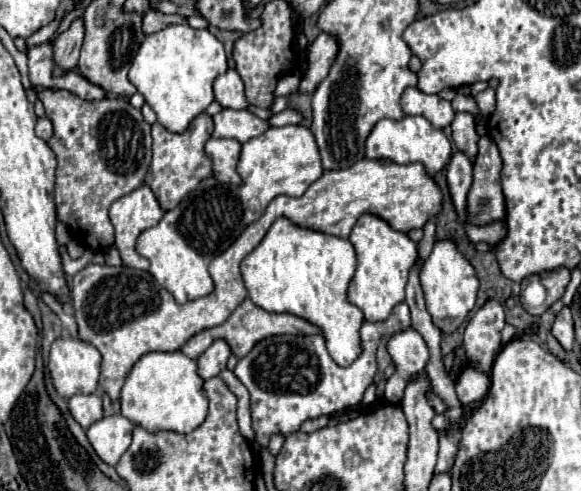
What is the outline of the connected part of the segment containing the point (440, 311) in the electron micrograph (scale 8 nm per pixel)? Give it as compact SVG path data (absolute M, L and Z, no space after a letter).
M444 240L444 242L434 244L432 254L426 258L426 262L422 266L420 282L422 282L424 296L426 296L426 308L432 316L434 326L444 334L456 332L460 328L460 324L466 320L468 312L476 304L478 278L476 278L474 268L470 266L470 262L456 250L454 242Z

